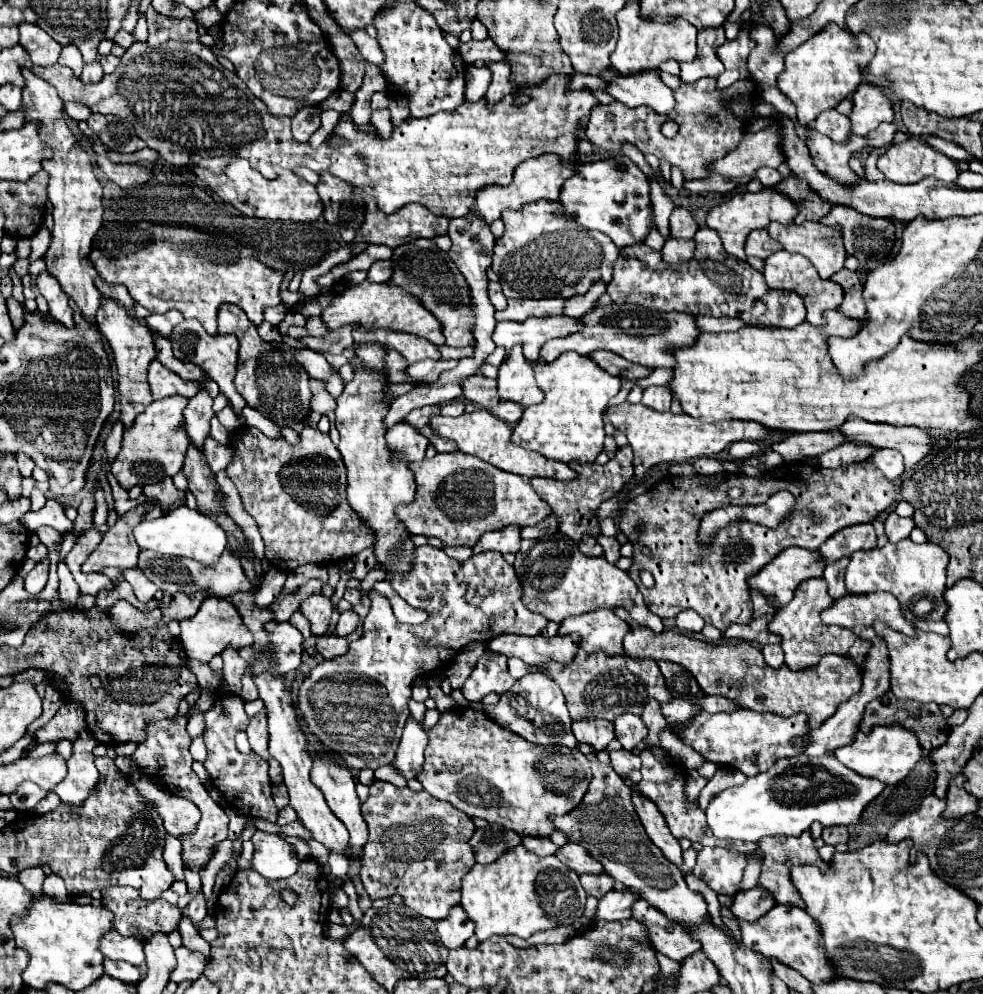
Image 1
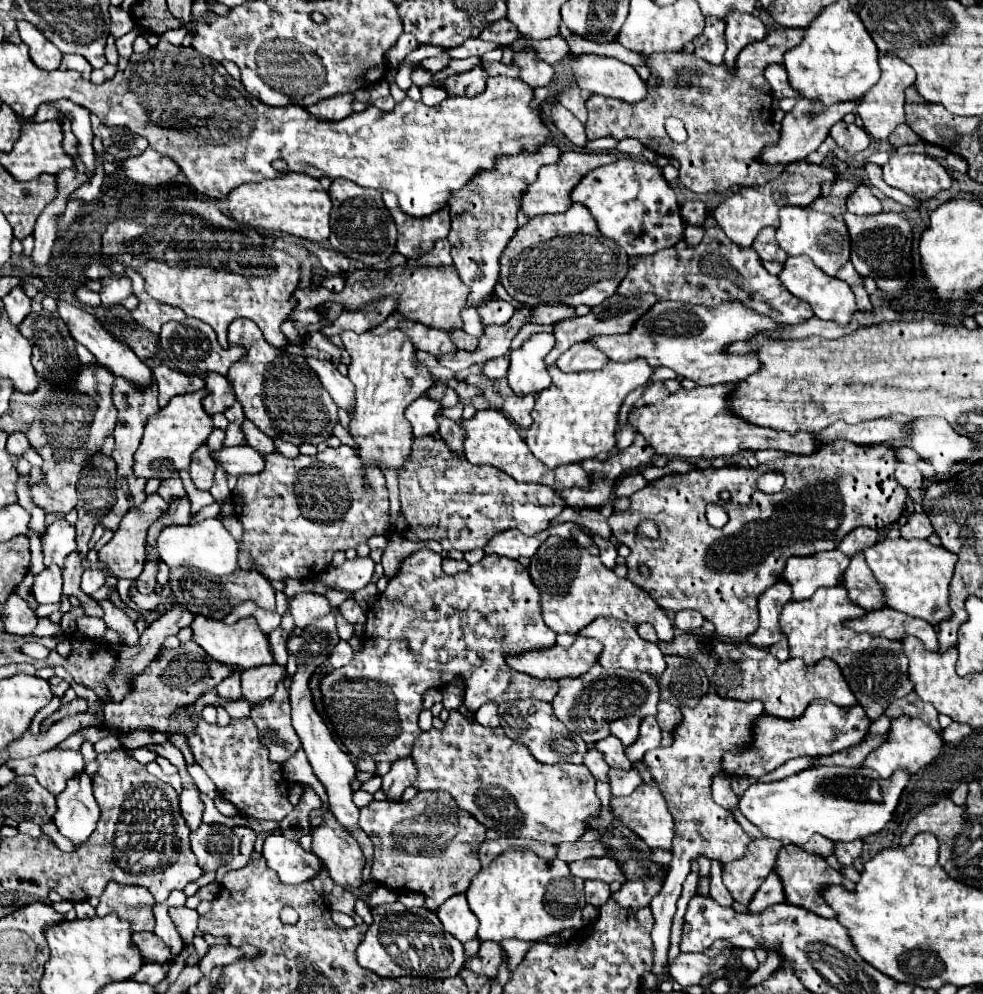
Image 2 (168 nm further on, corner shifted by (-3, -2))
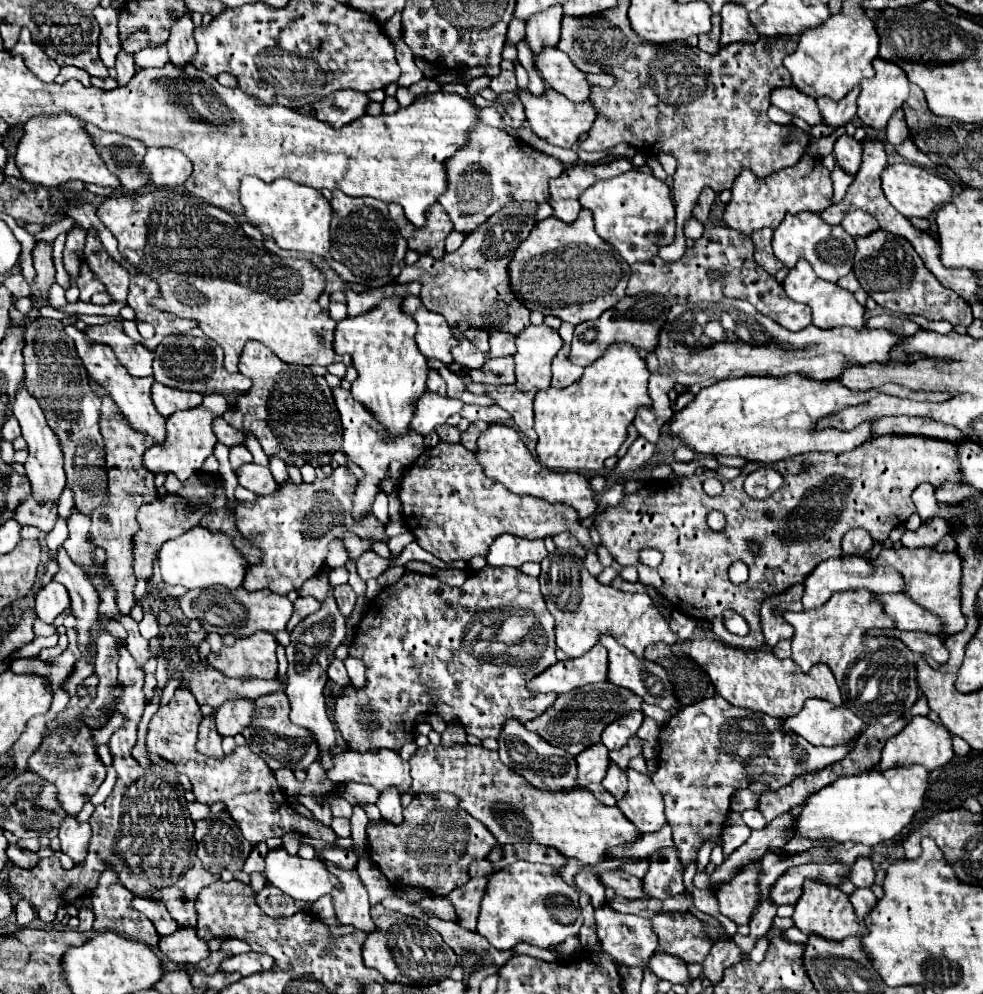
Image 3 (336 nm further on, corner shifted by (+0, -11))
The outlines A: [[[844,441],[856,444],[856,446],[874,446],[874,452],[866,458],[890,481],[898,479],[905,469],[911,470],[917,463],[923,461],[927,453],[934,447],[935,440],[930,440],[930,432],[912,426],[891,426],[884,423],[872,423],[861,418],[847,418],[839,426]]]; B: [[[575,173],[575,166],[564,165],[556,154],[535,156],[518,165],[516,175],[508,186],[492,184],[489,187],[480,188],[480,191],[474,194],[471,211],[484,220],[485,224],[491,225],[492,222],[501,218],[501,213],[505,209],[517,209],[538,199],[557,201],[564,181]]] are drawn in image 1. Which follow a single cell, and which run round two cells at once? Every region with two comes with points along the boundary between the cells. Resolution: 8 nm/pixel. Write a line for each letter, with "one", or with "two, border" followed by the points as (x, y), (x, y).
A: two, border (876, 448), (887, 447), (896, 450), (901, 455), (905, 468)
B: one

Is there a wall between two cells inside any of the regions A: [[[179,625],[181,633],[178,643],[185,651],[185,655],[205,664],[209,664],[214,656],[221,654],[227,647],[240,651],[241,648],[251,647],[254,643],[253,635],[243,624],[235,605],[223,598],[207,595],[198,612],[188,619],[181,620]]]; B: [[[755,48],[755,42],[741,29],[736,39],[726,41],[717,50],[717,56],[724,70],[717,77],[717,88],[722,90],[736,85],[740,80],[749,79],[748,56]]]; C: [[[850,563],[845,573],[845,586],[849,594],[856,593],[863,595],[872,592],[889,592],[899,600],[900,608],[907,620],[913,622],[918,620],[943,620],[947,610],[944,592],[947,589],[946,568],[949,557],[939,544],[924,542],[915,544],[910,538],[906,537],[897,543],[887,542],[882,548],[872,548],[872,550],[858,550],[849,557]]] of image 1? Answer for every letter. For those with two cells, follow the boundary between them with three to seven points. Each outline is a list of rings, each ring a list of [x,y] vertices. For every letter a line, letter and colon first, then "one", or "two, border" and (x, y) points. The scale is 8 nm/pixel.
A: one
B: one
C: one

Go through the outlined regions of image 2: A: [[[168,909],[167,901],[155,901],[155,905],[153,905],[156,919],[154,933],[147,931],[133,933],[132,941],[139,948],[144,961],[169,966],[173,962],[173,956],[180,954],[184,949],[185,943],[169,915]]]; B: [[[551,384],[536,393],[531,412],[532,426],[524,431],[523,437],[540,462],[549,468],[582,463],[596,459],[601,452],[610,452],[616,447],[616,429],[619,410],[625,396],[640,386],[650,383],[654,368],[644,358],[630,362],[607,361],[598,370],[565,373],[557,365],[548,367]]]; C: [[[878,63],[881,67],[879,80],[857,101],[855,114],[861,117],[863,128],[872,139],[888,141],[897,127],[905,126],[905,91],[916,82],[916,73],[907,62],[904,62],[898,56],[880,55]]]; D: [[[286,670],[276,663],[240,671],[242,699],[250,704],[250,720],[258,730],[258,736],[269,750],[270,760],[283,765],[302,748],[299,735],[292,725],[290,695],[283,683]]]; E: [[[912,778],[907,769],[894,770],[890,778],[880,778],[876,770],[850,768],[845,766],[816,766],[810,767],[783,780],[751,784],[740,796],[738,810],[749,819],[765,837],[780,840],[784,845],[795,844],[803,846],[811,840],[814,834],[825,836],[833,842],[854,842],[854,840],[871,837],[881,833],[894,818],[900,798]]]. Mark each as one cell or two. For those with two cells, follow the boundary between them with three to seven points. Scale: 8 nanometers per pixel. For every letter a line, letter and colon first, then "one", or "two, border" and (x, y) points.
A: two, border (154, 932), (167, 945), (173, 955)
B: one
C: one
D: two, border (283, 679), (276, 685), (272, 694), (251, 707)
E: one

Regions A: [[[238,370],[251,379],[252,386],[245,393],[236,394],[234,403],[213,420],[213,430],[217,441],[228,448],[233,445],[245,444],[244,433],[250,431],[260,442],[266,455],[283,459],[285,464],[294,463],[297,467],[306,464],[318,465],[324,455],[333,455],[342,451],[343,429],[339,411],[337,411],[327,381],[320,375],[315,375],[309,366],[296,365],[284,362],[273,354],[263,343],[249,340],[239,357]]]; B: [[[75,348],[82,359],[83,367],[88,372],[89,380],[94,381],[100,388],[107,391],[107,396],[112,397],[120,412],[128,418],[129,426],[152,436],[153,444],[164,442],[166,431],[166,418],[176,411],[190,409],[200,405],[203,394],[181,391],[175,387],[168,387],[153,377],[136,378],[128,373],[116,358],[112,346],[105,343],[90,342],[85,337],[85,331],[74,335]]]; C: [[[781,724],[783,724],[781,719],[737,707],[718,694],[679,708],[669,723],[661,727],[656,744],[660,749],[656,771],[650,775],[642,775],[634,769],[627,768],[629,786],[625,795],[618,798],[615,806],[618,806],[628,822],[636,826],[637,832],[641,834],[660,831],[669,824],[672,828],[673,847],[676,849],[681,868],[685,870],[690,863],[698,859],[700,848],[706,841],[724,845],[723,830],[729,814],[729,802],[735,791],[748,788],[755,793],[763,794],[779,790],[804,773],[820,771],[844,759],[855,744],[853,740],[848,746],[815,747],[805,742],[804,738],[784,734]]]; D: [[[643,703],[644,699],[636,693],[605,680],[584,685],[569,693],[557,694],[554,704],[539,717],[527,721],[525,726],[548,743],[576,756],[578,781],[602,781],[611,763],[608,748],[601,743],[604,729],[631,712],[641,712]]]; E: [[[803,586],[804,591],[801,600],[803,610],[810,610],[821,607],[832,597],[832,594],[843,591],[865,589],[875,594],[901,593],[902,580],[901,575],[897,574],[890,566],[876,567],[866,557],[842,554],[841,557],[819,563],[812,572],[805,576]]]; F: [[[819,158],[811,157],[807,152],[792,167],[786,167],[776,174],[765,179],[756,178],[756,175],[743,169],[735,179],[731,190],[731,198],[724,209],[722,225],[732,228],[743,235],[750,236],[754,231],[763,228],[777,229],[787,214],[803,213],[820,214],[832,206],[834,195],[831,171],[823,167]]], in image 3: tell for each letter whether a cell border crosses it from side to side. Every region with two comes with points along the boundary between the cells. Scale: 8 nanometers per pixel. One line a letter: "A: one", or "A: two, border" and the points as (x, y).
A: two, border (220, 416), (233, 427), (244, 432)
B: two, border (155, 381), (150, 388), (151, 400), (157, 411), (165, 418)
C: two, border (649, 775), (651, 781), (662, 795), (664, 813), (668, 823)
D: two, border (600, 743), (597, 742), (594, 745), (588, 746), (574, 755)
E: one
F: one

